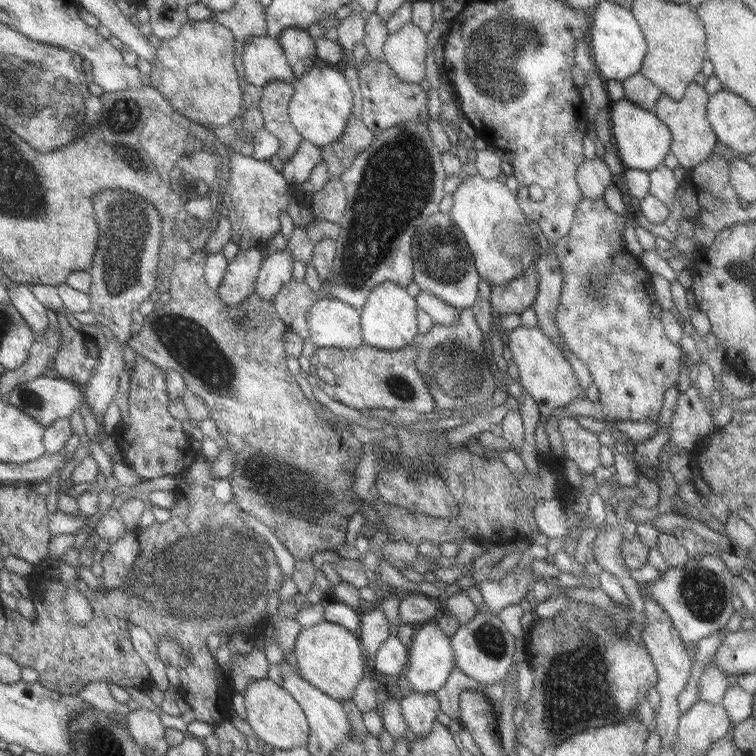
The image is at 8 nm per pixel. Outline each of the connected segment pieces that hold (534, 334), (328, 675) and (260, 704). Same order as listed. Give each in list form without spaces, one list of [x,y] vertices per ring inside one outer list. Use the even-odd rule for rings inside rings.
[[[520,324],[505,332],[503,337],[506,338],[513,364],[517,366],[516,381],[535,402],[541,416],[549,416],[556,408],[564,407],[573,400],[586,398],[585,390],[579,386],[579,381],[558,345],[553,344],[536,326],[524,327]]]
[[[325,620],[301,629],[292,651],[300,678],[329,695],[329,698],[351,698],[355,686],[363,678],[364,656],[361,654],[359,642],[354,633]]]
[[[255,679],[246,688],[247,704],[246,721],[255,730],[256,736],[271,749],[289,750],[306,747],[308,743],[308,722],[300,704],[283,687],[277,686],[273,680]]]

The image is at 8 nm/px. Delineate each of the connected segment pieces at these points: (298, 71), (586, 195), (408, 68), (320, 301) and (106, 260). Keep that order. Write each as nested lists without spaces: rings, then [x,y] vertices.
[[[287,27],[279,33],[277,42],[283,48],[284,57],[292,67],[295,79],[298,79],[309,67],[315,65],[315,52],[313,40],[303,29]]]
[[[595,156],[592,160],[583,160],[575,172],[575,183],[582,199],[598,200],[612,185],[611,176],[602,159]]]
[[[411,22],[387,33],[382,48],[383,61],[401,82],[419,83],[424,78],[425,37]]]
[[[320,295],[307,310],[305,314],[305,325],[309,336],[305,341],[315,344],[316,348],[341,348],[341,350],[353,350],[361,346],[364,342],[361,340],[360,326],[358,325],[358,309],[341,302],[340,299],[325,298]]]
[[[124,189],[105,190],[104,192],[97,194],[94,199],[94,210],[95,214],[97,214],[97,222],[99,222],[99,232],[101,232],[101,237],[99,237],[99,243],[97,243],[97,248],[99,249],[96,251],[96,259],[94,260],[92,268],[90,269],[90,274],[92,275],[93,280],[93,285],[91,285],[91,292],[89,294],[92,300],[91,312],[97,322],[109,328],[117,339],[127,343],[133,335],[133,312],[135,313],[139,311],[141,304],[151,298],[153,290],[157,290],[158,266],[160,265],[160,248],[161,240],[163,239],[163,217],[161,217],[161,213],[159,213],[159,210],[157,210],[157,208],[151,202],[141,200],[140,196],[137,196],[133,192],[126,192]]]

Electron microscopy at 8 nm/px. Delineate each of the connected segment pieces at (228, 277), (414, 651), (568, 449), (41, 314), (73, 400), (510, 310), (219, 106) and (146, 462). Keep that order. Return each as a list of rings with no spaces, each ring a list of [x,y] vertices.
[[[260,249],[240,250],[219,285],[218,292],[227,305],[239,305],[255,293],[255,282],[265,260]]]
[[[424,622],[423,626],[413,634],[407,648],[408,658],[402,674],[409,683],[411,693],[432,693],[441,688],[449,672],[454,668],[454,657],[450,638],[435,623]]]
[[[563,417],[559,422],[561,434],[561,459],[569,458],[579,472],[578,476],[591,476],[600,466],[597,434],[583,430],[573,417]]]
[[[14,283],[9,286],[13,304],[25,317],[25,320],[32,326],[36,337],[49,329],[49,314],[47,307],[33,295],[29,285]]]
[[[49,373],[18,385],[9,393],[7,400],[13,406],[23,409],[26,414],[35,417],[45,427],[51,426],[57,420],[71,418],[83,406],[83,402],[86,403],[81,385],[68,379],[56,378]]]
[[[531,264],[519,278],[513,278],[504,285],[490,286],[490,310],[497,314],[517,314],[530,307],[537,292],[537,272]]]
[[[190,19],[173,38],[161,39],[157,48],[157,57],[151,64],[150,80],[151,85],[180,112],[188,116],[192,122],[197,122],[207,129],[225,127],[233,118],[243,116],[243,90],[239,84],[237,66],[235,66],[235,39],[229,27],[219,24],[215,20],[196,21]]]
[[[137,354],[131,372],[129,422],[121,430],[123,440],[129,445],[125,448],[123,460],[142,480],[167,475],[180,477],[199,455],[191,447],[190,436],[185,434],[181,421],[170,412],[172,401],[167,392],[166,378],[166,372],[162,368]]]

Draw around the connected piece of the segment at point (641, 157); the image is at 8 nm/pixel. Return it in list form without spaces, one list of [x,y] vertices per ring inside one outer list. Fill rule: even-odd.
[[[624,98],[609,101],[607,111],[613,150],[623,168],[649,173],[663,163],[670,150],[670,133],[651,110],[642,109]]]

